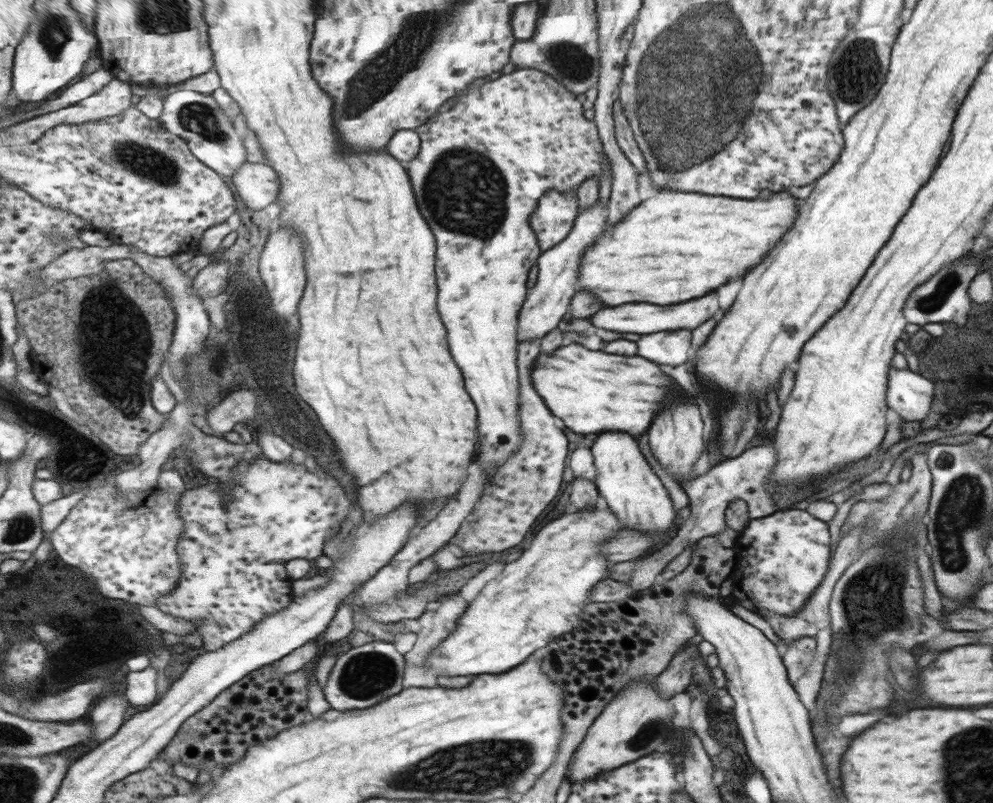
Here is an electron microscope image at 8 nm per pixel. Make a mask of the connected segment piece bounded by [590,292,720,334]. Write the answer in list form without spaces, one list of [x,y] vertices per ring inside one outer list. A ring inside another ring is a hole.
[[[712,292],[712,296],[704,296],[704,300],[688,300],[684,304],[670,304],[670,306],[656,306],[656,304],[620,304],[614,308],[604,308],[590,316],[590,322],[604,330],[614,332],[630,332],[630,334],[650,334],[650,332],[662,332],[662,330],[678,330],[678,328],[696,328],[698,324],[706,322],[712,314],[716,314],[718,308],[718,296]]]

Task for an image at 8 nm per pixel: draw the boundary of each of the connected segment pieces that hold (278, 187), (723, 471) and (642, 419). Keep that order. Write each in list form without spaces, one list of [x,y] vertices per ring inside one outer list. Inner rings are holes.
[[[268,162],[246,163],[232,179],[238,190],[238,196],[248,205],[261,208],[277,202],[283,190],[280,173]]]
[[[772,443],[758,448],[750,448],[742,452],[738,458],[725,460],[718,463],[718,466],[710,469],[708,473],[698,476],[698,478],[682,480],[678,478],[680,486],[689,496],[691,515],[684,524],[680,526],[677,533],[666,545],[655,553],[645,555],[634,567],[631,578],[624,582],[634,588],[636,592],[650,588],[659,581],[658,575],[665,569],[665,566],[676,558],[688,546],[695,545],[701,538],[714,536],[717,532],[722,532],[727,528],[724,512],[728,504],[736,498],[741,498],[747,502],[750,519],[757,519],[768,516],[777,511],[777,506],[772,500],[767,499],[765,484],[771,477],[771,472],[779,461],[779,452]]]
[[[564,346],[558,348],[550,356],[538,356],[532,368],[532,384],[534,390],[542,396],[546,406],[554,416],[558,416],[572,432],[578,434],[600,434],[600,432],[632,432],[632,436],[642,434],[652,424],[652,418],[666,402],[670,402],[670,396],[676,396],[678,392],[672,388],[672,380],[660,370],[658,364],[634,356],[614,356],[600,350],[588,350],[584,346]]]

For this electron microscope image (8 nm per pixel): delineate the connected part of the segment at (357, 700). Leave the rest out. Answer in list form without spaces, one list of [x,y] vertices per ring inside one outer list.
[[[375,640],[352,647],[338,658],[324,689],[326,698],[334,709],[342,712],[362,708],[369,709],[370,706],[398,694],[403,689],[404,663],[404,653],[389,642]]]

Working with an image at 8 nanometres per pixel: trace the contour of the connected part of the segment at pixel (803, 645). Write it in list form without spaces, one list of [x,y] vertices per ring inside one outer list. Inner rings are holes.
[[[803,636],[795,640],[792,644],[788,644],[783,659],[784,664],[788,667],[793,685],[804,676],[806,669],[813,661],[816,647],[817,642],[815,641],[815,637],[812,636]]]

